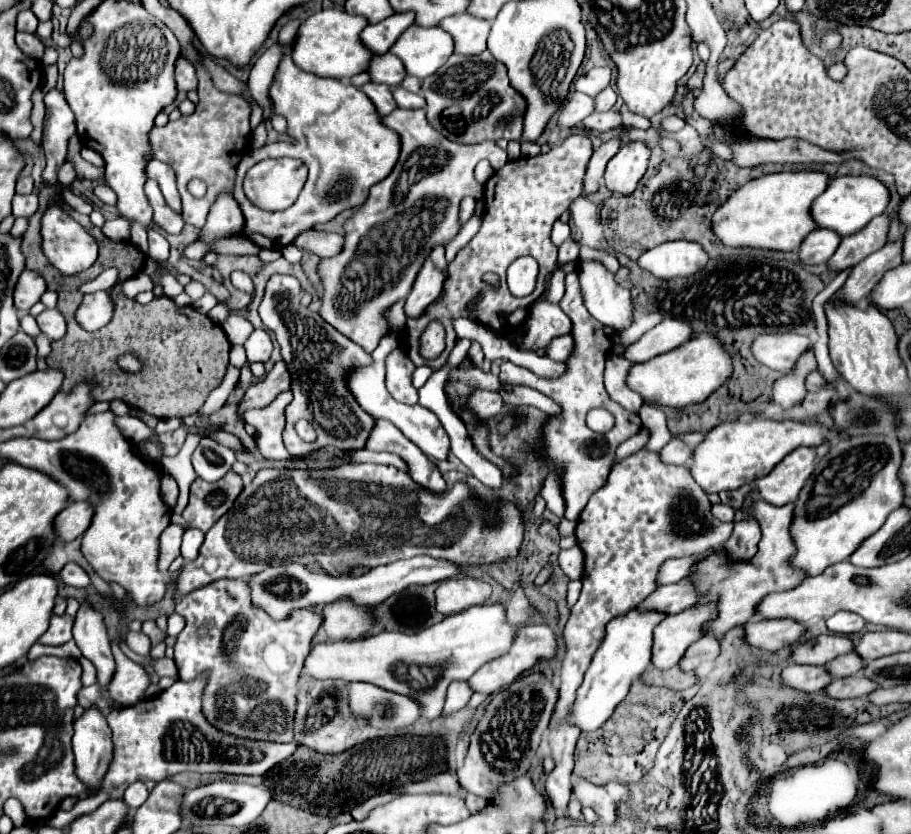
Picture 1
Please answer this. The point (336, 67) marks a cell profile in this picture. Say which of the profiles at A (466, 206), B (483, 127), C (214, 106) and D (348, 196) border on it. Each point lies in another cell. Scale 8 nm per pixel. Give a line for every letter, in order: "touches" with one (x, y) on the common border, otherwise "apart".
A: apart
B: apart
C: apart
D: touches (313, 73)

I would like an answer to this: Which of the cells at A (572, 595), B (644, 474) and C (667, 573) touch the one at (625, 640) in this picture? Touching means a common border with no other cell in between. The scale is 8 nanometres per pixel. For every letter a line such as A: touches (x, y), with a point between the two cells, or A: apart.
A: apart
B: touches (585, 672)
C: apart

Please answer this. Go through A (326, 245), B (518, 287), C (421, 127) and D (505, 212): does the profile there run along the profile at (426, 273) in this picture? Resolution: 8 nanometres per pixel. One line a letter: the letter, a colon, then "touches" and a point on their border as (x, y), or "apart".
A: apart
B: apart
C: touches (415, 279)
D: touches (425, 310)

